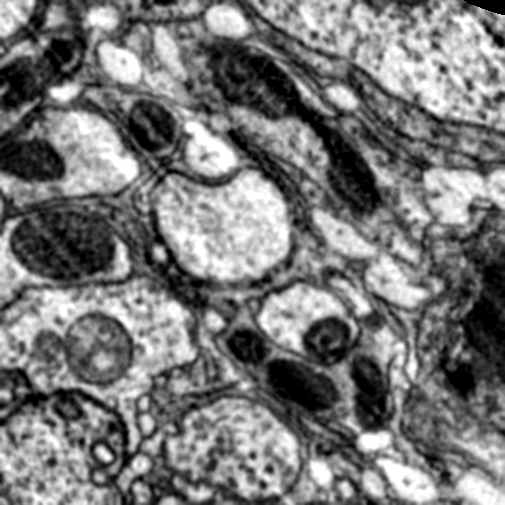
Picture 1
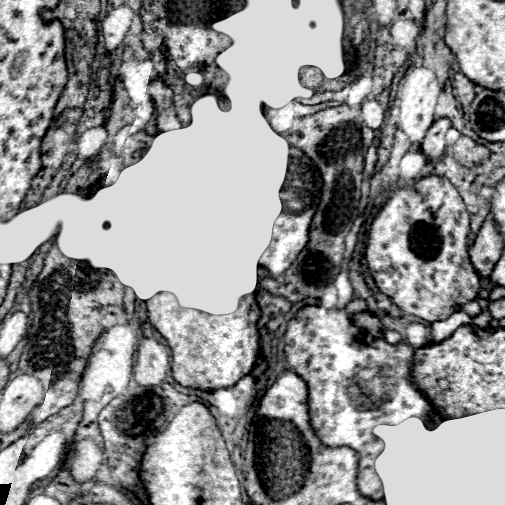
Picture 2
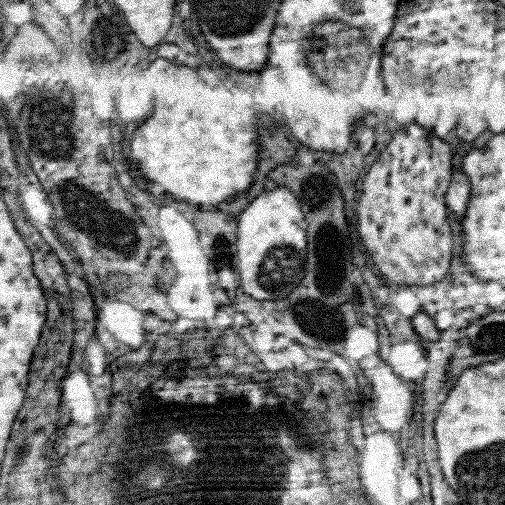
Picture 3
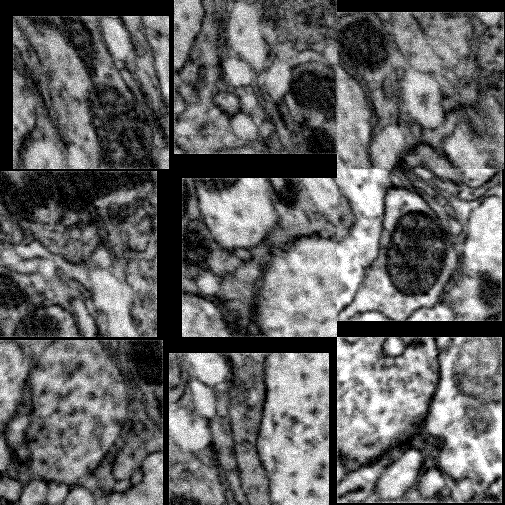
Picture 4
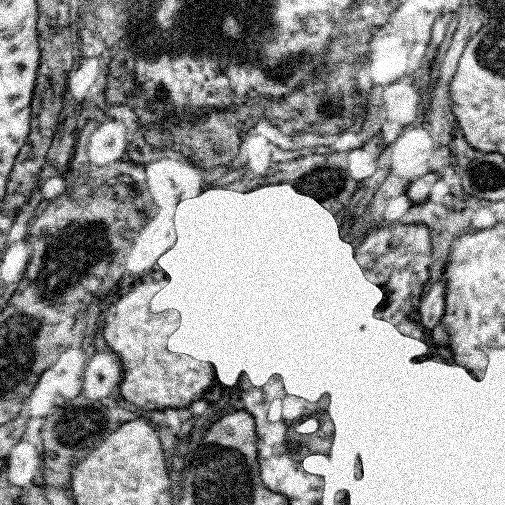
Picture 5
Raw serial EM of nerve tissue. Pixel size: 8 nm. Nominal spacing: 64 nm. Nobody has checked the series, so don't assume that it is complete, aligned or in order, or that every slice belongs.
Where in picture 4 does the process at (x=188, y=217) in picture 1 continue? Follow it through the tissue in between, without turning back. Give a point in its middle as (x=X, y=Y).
(x=323, y=292)

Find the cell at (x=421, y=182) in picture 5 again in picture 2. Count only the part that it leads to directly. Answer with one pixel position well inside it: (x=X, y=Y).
(x=433, y=144)

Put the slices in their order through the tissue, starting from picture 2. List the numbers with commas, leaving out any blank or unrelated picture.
2, 5, 3, 4, 1

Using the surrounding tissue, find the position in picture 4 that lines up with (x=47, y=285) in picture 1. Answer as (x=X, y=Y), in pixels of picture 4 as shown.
(x=378, y=264)

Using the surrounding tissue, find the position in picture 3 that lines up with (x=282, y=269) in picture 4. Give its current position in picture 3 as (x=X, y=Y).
(x=241, y=177)

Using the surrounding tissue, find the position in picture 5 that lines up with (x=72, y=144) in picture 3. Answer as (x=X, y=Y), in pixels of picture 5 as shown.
(x=46, y=323)

